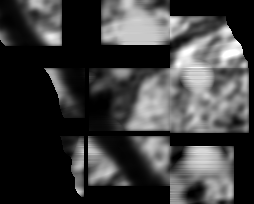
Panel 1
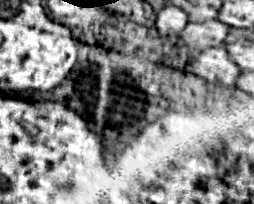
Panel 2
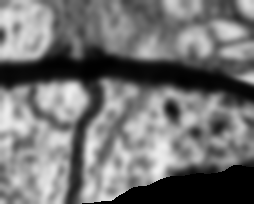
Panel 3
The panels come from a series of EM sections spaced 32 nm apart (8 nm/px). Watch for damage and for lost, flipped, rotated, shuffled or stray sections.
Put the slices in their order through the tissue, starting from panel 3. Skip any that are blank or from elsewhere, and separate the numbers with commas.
3, 2, 1

